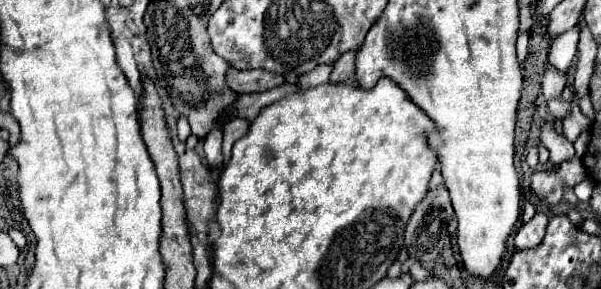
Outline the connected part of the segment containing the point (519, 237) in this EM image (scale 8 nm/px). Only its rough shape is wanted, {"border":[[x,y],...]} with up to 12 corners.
{"border":[[547,214],[535,216],[517,230],[515,248],[525,250],[541,244]]}

